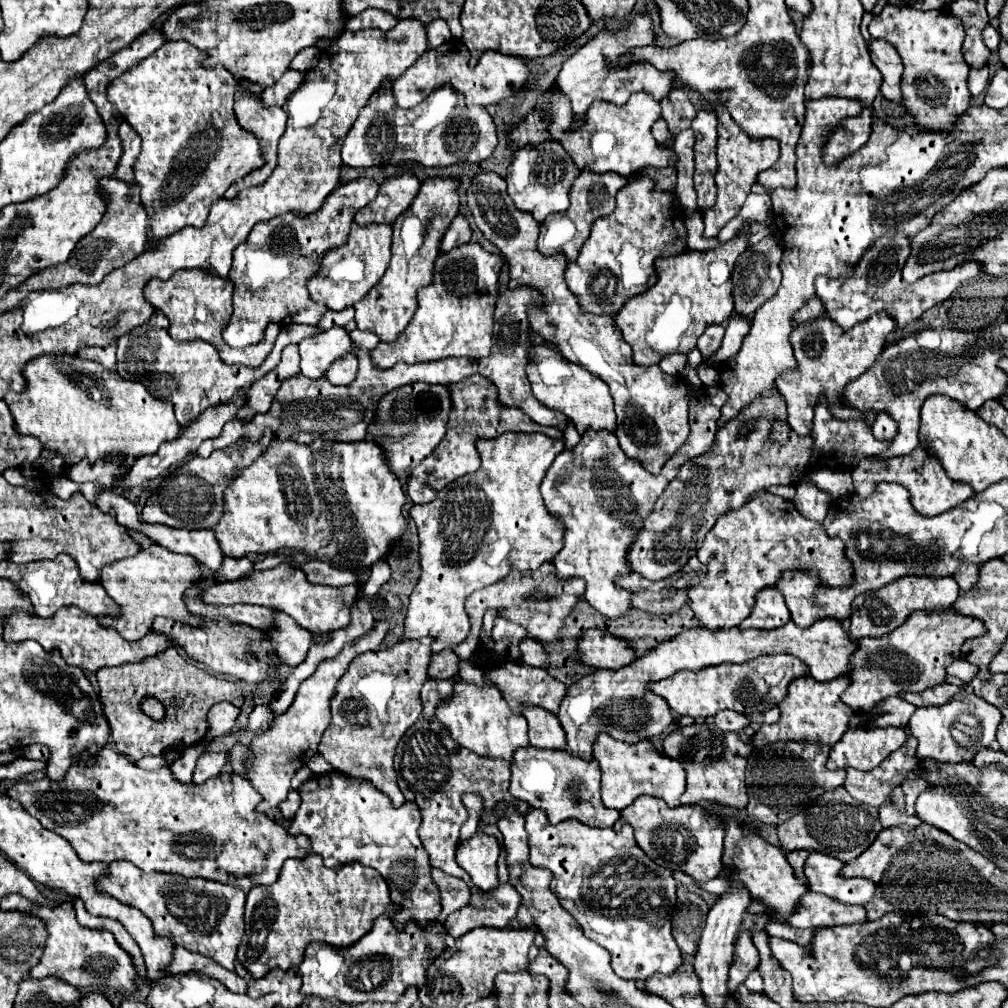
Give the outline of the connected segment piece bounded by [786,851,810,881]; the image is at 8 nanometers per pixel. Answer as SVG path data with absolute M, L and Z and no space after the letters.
M790 851L790 853L786 855L788 863L790 863L792 869L794 869L794 875L796 875L798 879L802 879L802 881L806 881L802 867L804 867L804 861L806 861L808 855L810 855L810 851Z

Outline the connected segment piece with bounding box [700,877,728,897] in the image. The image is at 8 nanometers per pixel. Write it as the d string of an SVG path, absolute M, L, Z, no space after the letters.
M716 877L716 879L712 879L712 881L708 881L708 883L704 883L704 885L700 885L704 891L708 891L710 895L714 895L714 897L718 897L718 895L722 895L726 889L728 889L728 883L724 883L724 879L720 879L720 877Z

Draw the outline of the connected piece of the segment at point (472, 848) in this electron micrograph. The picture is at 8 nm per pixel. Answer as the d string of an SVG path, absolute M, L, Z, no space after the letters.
M478 831L458 847L456 861L472 877L476 887L482 891L492 891L498 887L498 853L500 847L496 837Z

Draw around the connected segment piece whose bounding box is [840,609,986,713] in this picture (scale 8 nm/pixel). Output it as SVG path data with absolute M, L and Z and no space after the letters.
M952 609L944 611L916 611L906 623L896 627L884 637L878 639L856 639L858 651L850 659L852 671L850 687L842 693L842 703L852 707L854 713L872 713L878 703L886 697L898 697L902 693L914 691L920 693L934 685L944 683L946 667L960 659L960 647L966 639L984 635L986 627L980 619L970 619L954 613Z

